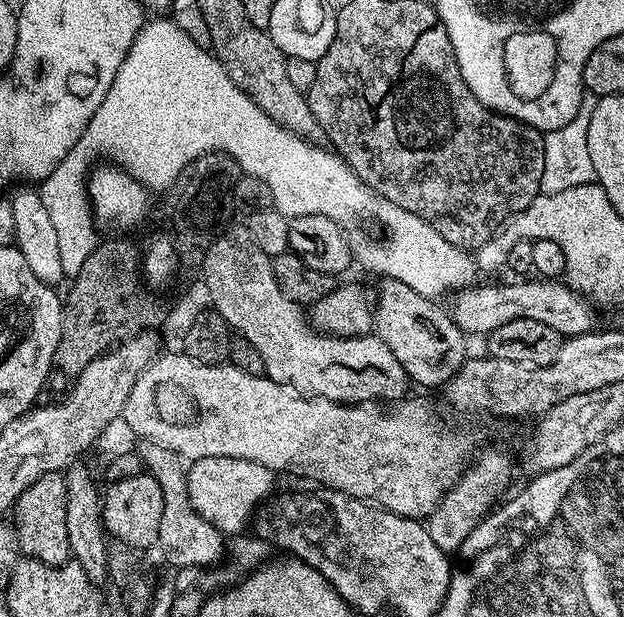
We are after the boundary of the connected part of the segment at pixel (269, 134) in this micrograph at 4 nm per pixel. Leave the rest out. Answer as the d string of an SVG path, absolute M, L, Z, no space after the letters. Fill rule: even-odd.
M150 17L143 22L142 27L136 33L136 37L132 41L132 45L128 49L128 53L124 57L124 61L120 65L120 69L116 73L116 77L112 81L112 89L108 89L108 97L104 97L104 101L100 101L100 109L96 109L96 113L92 117L92 121L88 121L88 125L84 129L84 133L80 137L80 141L76 141L76 145L64 157L64 161L60 161L60 165L56 165L56 169L52 169L52 173L47 179L41 180L40 194L44 201L44 209L48 209L48 218L52 220L52 226L56 228L56 238L60 240L60 262L64 265L64 273L67 277L76 276L80 273L81 266L84 261L88 260L88 255L92 254L95 247L100 243L94 221L94 213L90 210L90 200L88 198L88 172L99 162L98 159L103 155L103 160L109 161L113 166L121 167L126 174L131 175L143 187L149 189L151 192L159 191L165 192L184 172L186 166L194 163L201 155L209 155L211 153L218 153L234 160L237 170L239 172L251 175L255 180L261 183L261 186L269 194L269 202L272 204L273 210L278 211L286 216L287 220L295 219L296 217L304 217L305 215L323 215L324 217L332 217L332 221L343 225L349 223L358 223L361 219L375 219L376 222L382 223L384 230L390 234L390 239L386 239L383 243L377 243L374 239L362 239L359 243L355 242L352 247L352 255L355 260L358 259L370 271L375 271L378 277L385 277L387 279L395 279L396 281L404 281L404 285L416 289L416 293L420 293L424 297L434 299L435 297L442 297L449 287L456 287L455 289L466 289L475 282L474 271L476 272L476 259L469 250L452 245L448 241L444 241L444 237L440 237L440 233L436 233L436 229L432 229L432 225L428 225L420 217L416 217L416 213L408 213L404 209L400 209L392 201L383 199L381 195L377 195L370 187L358 180L358 174L350 168L345 159L331 150L324 151L317 142L303 139L301 135L292 133L288 129L284 129L276 121L272 121L272 117L268 117L268 113L264 113L258 108L248 96L235 85L228 77L228 73L222 68L222 62L214 58L213 54L207 48L196 45L196 41L192 41L192 37L188 37L188 33L184 33L184 29L180 29L180 25L176 25L174 20L169 17Z

